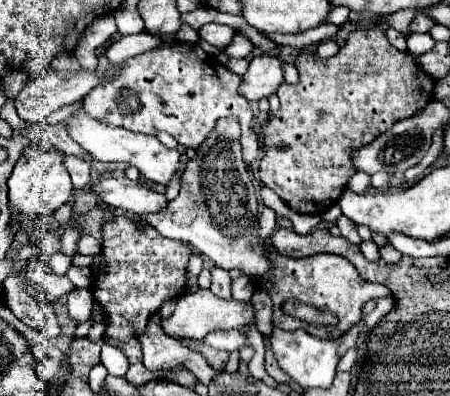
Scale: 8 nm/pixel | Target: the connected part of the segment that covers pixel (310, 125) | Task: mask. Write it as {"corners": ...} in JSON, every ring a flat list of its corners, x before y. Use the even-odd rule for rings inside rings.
{"corners":[[364,27,364,29,356,29,348,35,344,47,340,47,338,55,336,57,328,57,328,59,320,59,316,53,308,53,308,51,302,51,296,61,294,61,296,69,298,69,298,75,300,75,300,81,296,85,290,85,290,83,282,83,278,87,278,97,280,97,280,109,278,113,270,115,264,125,262,125,262,149,264,149,264,157,260,159,260,179,266,187,270,187,272,191,276,191,276,195,296,213,326,213,336,201,338,201,338,195,342,195,348,179,356,173,354,171,354,165,352,165,352,151,358,149,358,147,364,147,366,143,374,141,378,135,386,133,396,121,402,121,410,115,414,115,420,109,426,107,426,103,432,99,432,91,434,91,434,83,432,79,414,63,412,55,410,53,402,53,398,49,394,49,388,39,386,39,386,33,382,27]]}

